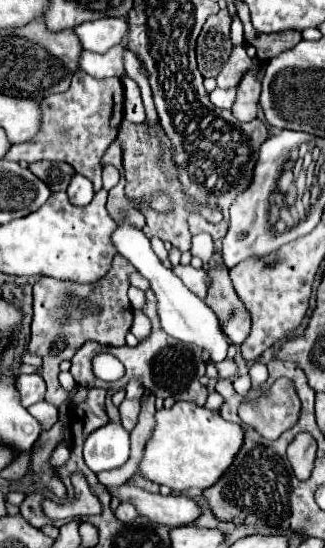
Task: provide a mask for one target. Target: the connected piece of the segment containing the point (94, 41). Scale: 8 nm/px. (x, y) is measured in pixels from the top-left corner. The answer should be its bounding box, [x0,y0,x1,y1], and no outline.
[74,17,128,53]

